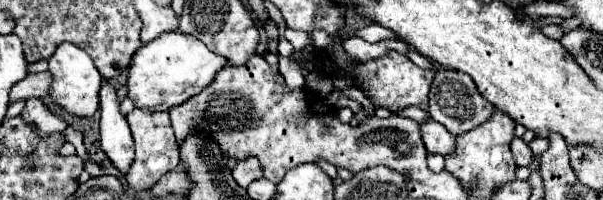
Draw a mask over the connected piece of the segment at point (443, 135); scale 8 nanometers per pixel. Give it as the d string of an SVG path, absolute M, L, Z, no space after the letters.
M436 121L422 123L422 139L426 143L428 153L446 157L456 151L456 137L450 135L448 129Z

